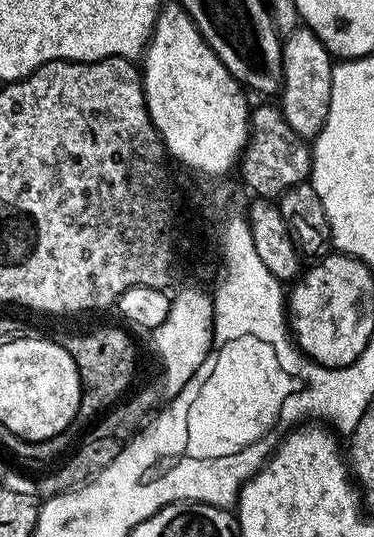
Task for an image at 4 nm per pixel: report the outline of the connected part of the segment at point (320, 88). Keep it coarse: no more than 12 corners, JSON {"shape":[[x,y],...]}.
{"shape":[[304,26],[281,42],[279,107],[306,142],[331,106],[334,57]]}

